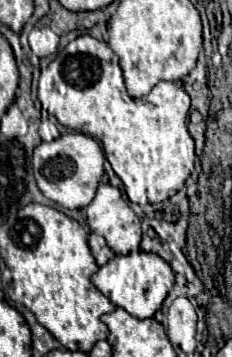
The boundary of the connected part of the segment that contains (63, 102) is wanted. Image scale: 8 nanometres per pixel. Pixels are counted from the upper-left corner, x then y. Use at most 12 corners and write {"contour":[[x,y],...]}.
{"contour":[[79,35],[39,101],[103,145],[131,203],[193,173],[189,95],[125,91],[105,41]]}

